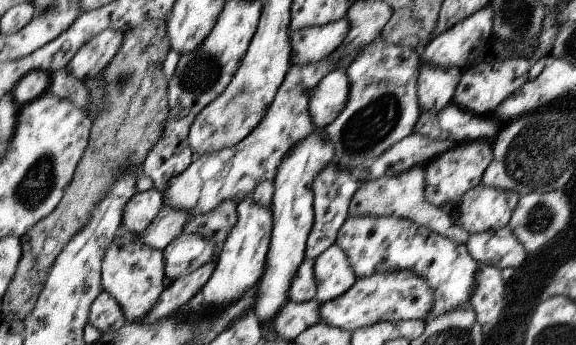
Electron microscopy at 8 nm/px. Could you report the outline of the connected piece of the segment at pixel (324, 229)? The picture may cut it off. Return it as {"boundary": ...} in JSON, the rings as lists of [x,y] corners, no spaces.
{"boundary":[[[329,161],[313,179],[310,187],[314,196],[314,223],[306,240],[305,256],[307,258],[316,259],[324,250],[327,250],[336,242],[339,229],[348,217],[350,202],[360,183],[361,181],[357,180],[349,171],[340,169],[340,166],[333,161]]]}

